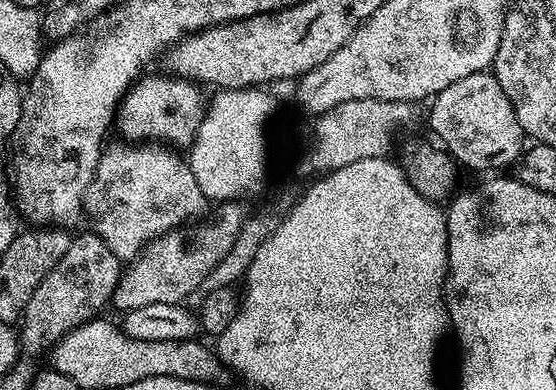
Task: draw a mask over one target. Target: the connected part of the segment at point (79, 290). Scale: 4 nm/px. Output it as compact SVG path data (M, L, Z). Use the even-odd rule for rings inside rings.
M86 232L70 241L67 253L63 256L63 260L59 260L59 264L55 264L55 268L51 268L51 272L47 272L47 276L43 280L43 284L39 284L39 288L35 288L35 292L24 308L23 317L19 322L19 342L22 347L25 346L29 350L37 350L40 346L46 348L52 347L54 343L60 341L65 334L71 332L75 328L79 328L84 322L91 321L102 313L104 306L110 305L113 293L117 291L117 282L121 278L123 269L122 259L117 258L111 248L107 248L107 244L97 234Z

